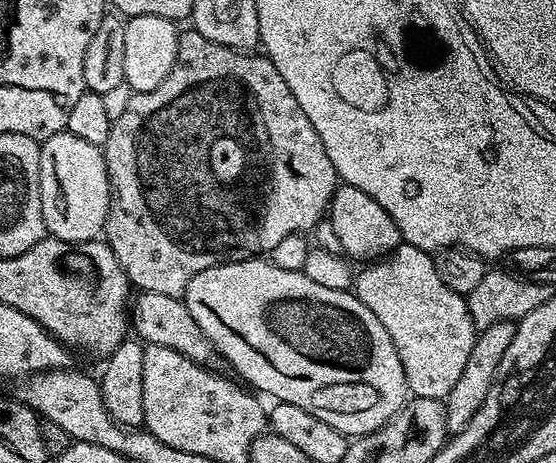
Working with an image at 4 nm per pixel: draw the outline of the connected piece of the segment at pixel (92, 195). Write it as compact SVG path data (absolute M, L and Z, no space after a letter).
M66 129L58 131L53 137L42 140L39 149L39 188L41 189L41 213L45 217L47 235L66 243L88 243L104 234L107 214L111 207L112 187L106 169L104 152L73 137Z

